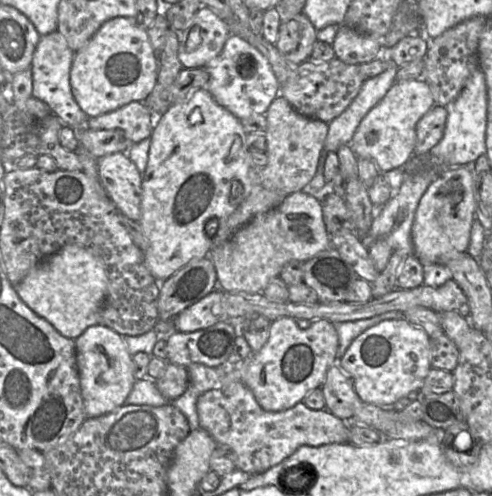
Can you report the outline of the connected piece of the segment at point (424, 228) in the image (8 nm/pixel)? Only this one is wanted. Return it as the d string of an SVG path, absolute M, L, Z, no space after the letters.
M455 166L440 171L437 177L432 181L432 183L429 185L426 192L422 196L415 213L415 218L411 230L413 254L421 262L441 263L446 265L447 261L449 261L450 259L457 258L458 256L461 256L462 254L466 253L470 242L472 223L475 220L475 208L476 208L476 201L474 196L474 175L471 168L469 166Z

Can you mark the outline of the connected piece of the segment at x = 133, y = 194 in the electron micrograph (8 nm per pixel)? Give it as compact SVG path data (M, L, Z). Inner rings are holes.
M127 153L97 160L98 178L117 210L133 221L141 217L142 174Z

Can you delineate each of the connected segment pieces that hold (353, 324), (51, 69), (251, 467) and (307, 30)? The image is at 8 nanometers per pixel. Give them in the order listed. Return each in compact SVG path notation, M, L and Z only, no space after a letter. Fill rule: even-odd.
M391 310L375 315L371 318L358 319L355 321L335 322L334 326L339 338L336 358L339 360L344 355L352 341L366 329L380 323L381 321L391 319L405 319L404 312Z
M53 31L40 36L31 64L32 96L45 102L64 125L81 131L86 127L89 117L79 107L71 91L70 70L73 57L74 52L60 32Z
M233 381L200 394L197 413L200 428L210 434L217 446L230 448L235 453L236 469L250 475L265 472L281 463L300 446L318 447L349 442L349 423L327 409L313 410L301 401L284 411L266 411L241 381Z
M301 12L281 22L274 45L292 66L298 66L310 58L317 41L316 33L317 30Z

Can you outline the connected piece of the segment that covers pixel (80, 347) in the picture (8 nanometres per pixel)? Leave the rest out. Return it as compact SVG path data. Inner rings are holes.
M101 324L90 326L75 339L75 355L87 418L99 417L123 406L136 379L133 358L121 335Z

